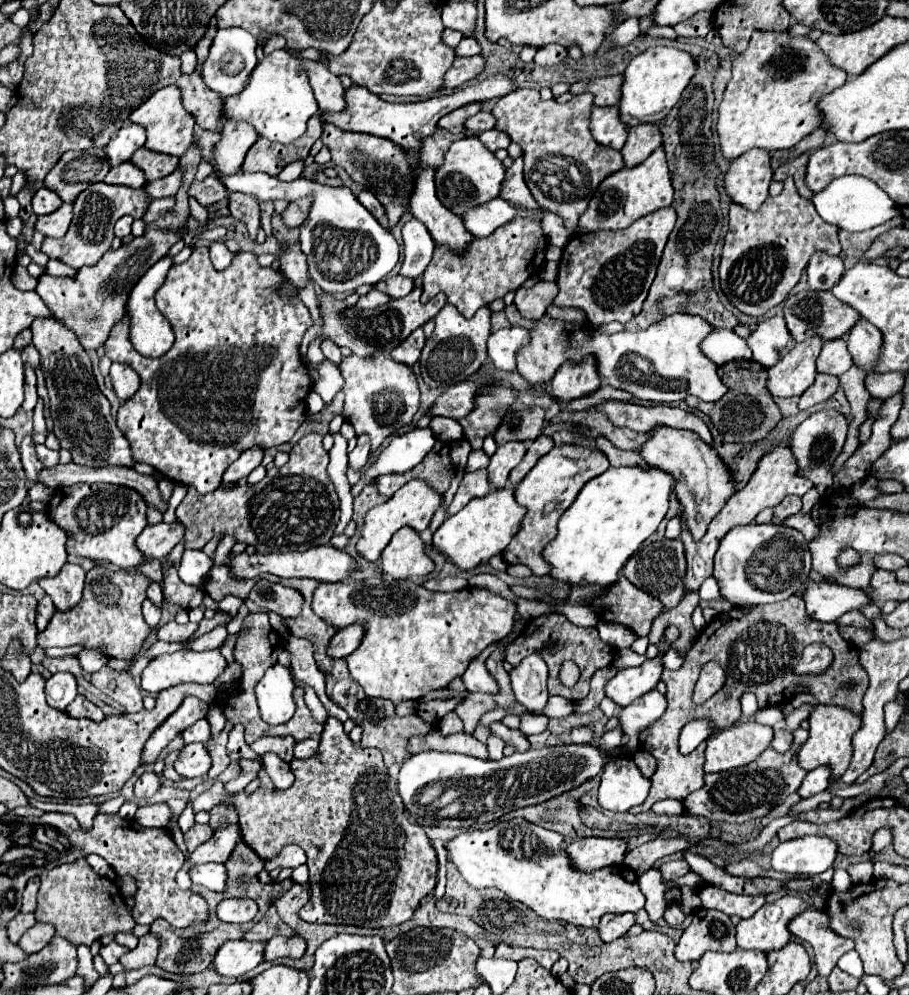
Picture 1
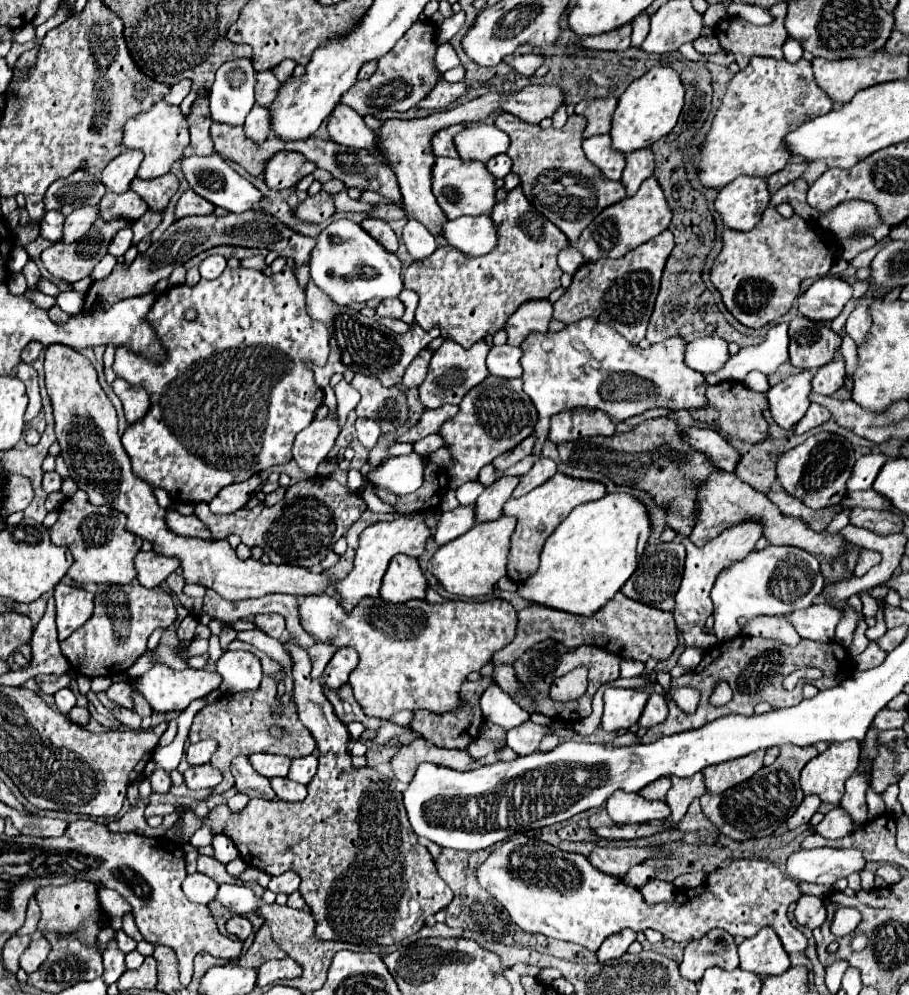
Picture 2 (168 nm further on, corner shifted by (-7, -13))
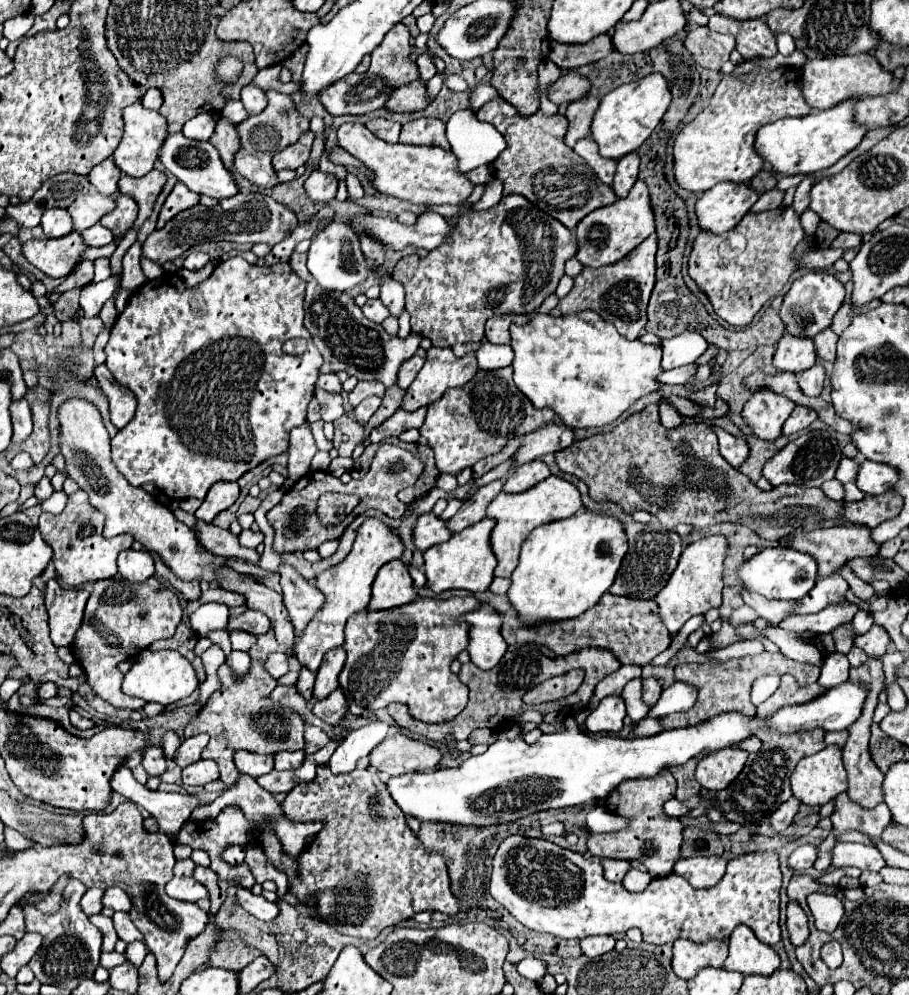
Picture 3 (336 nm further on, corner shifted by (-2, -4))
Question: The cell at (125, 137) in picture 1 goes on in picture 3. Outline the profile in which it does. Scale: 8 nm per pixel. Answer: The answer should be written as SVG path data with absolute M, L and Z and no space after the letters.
M106 158L104 162L100 162L88 174L88 182L94 186L96 192L104 196L112 196L118 192L118 180L120 180L120 170L112 162L112 158Z

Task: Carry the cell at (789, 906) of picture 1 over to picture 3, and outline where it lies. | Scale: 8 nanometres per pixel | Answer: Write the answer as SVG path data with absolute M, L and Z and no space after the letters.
M748 926L734 928L730 934L728 950L730 954L722 964L724 970L734 970L744 976L772 976L780 966L778 954L768 944L752 936Z

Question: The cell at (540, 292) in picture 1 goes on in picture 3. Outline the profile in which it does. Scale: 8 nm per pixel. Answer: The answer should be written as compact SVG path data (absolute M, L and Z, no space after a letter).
M508 314L504 318L492 316L486 322L484 336L492 344L508 344L510 342L510 334L508 334L510 324L526 324L528 320L530 320L530 316L518 316L518 314Z

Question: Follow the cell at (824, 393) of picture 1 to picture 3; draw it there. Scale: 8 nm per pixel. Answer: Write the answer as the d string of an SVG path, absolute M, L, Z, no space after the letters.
M796 406L796 408L792 410L792 416L784 422L782 434L784 434L784 436L796 434L796 432L808 428L814 420L816 420L816 412L814 412L814 410L808 410L808 408L804 408L804 406Z

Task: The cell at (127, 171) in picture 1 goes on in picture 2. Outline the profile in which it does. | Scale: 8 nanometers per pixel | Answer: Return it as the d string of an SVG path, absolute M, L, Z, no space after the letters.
M107 191L101 199L101 215L105 219L113 217L125 217L125 219L139 219L147 211L147 203L135 193L135 191L125 191L125 193L111 193Z

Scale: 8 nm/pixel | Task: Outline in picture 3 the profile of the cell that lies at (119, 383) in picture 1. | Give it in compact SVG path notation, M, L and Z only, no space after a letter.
M100 364L94 368L94 376L102 388L102 392L108 398L108 408L110 408L110 420L112 424L120 430L124 428L132 418L136 410L136 400L130 390L124 390L118 382L114 382L112 374L106 370L106 364Z

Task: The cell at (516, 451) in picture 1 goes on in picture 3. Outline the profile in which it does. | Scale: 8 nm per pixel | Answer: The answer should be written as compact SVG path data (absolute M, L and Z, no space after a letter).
M494 480L488 486L480 488L468 502L464 502L464 506L446 522L448 530L452 532L460 532L476 522L480 522L486 516L486 506L502 492L502 480Z

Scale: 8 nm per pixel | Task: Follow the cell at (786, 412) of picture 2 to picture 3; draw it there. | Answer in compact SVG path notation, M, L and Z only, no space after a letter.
M770 390L756 392L742 408L744 422L752 428L752 434L760 440L776 440L782 434L782 426L794 410L794 402Z

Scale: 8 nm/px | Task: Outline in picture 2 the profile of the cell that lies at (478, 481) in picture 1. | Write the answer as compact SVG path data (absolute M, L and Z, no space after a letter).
M467 505L467 507L457 507L453 511L445 511L441 513L439 521L435 523L435 541L439 545L449 543L453 539L457 539L459 535L467 533L475 523L475 513L473 513L475 505Z

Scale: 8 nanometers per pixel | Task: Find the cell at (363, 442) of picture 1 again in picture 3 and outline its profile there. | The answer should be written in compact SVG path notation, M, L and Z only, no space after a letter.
M368 396L366 400L362 400L356 408L354 408L354 412L356 412L356 416L358 416L358 422L360 424L366 424L368 420L370 420L370 416L378 410L378 406L380 406L380 398L378 396Z

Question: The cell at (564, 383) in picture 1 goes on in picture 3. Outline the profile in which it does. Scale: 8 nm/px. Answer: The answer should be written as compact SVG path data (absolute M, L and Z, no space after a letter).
M544 426L544 430L536 430L524 436L520 448L512 456L514 468L528 464L532 460L542 458L544 454L556 454L568 448L574 442L574 432L568 426Z

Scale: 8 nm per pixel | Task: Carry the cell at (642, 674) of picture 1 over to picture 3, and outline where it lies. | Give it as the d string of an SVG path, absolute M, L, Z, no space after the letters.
M608 696L600 702L596 710L586 718L584 728L592 734L598 732L620 732L622 720L626 716L626 706L620 696Z

